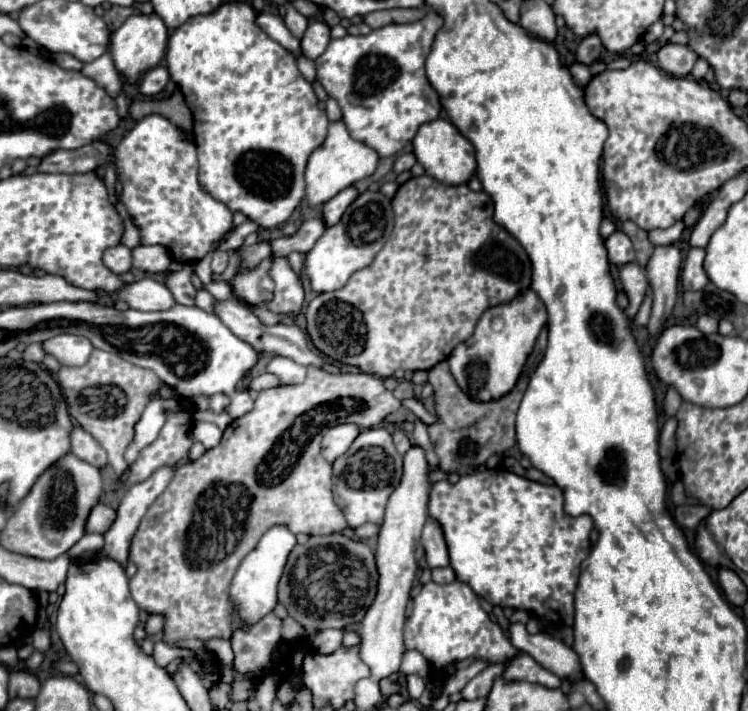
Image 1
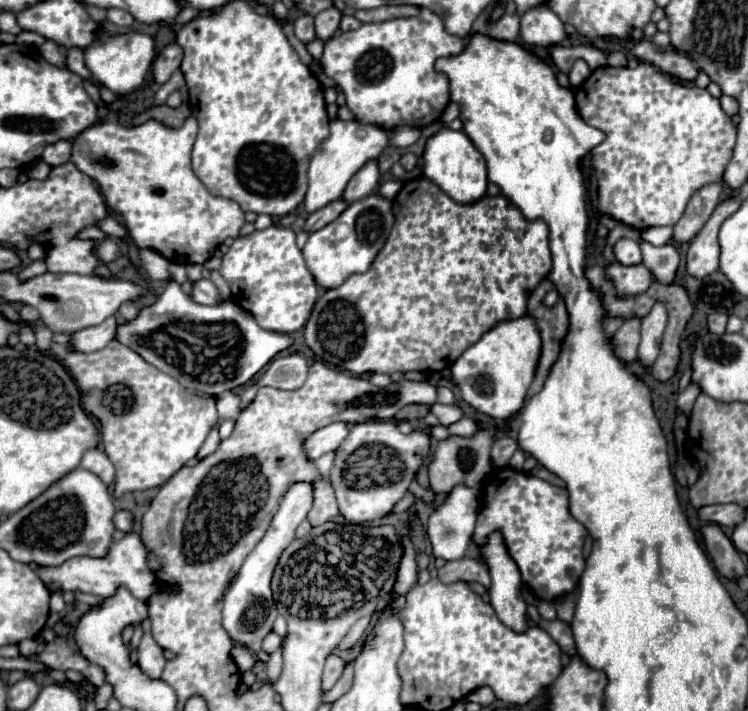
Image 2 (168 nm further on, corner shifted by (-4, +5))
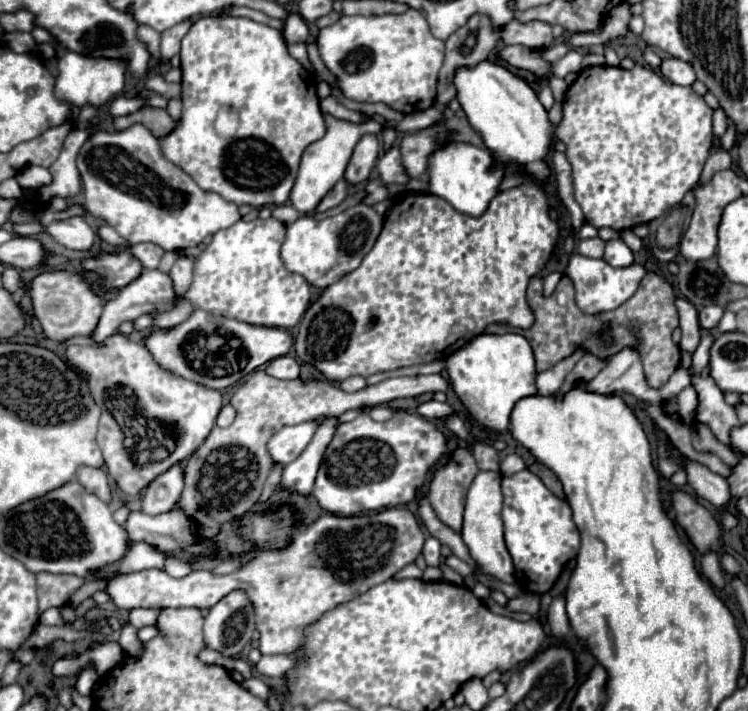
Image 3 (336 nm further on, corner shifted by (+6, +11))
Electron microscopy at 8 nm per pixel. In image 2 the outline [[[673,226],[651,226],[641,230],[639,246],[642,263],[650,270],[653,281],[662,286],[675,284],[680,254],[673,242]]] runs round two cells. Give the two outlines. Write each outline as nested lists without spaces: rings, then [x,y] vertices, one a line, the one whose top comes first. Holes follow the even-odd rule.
[[[651,226],[641,230],[641,240],[645,240],[654,246],[664,246],[673,242],[673,226]]]
[[[641,240],[639,246],[643,257],[642,263],[650,270],[653,281],[662,286],[675,284],[681,257],[674,242],[664,246],[654,246]]]

